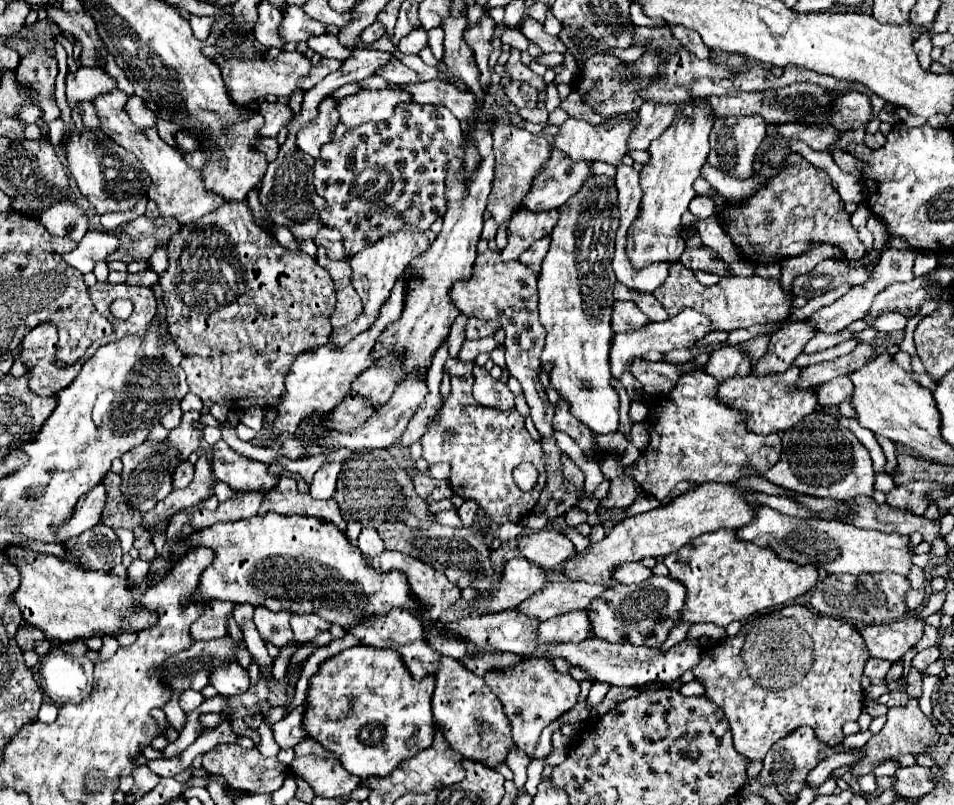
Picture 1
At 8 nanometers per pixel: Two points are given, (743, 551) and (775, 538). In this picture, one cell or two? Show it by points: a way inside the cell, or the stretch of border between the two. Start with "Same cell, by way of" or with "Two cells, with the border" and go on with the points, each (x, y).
Two cells, with the border (737, 529), (737, 535), (740, 540), (750, 541), (759, 547), (774, 549), (776, 554), (783, 559), (791, 560), (793, 563), (804, 566)

